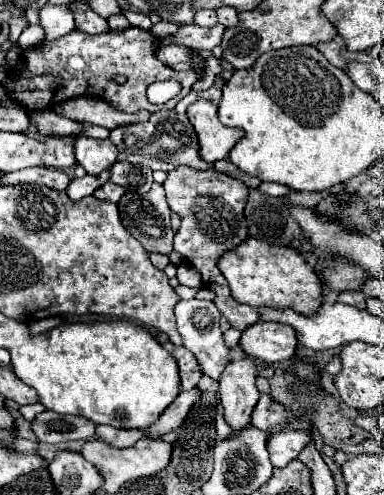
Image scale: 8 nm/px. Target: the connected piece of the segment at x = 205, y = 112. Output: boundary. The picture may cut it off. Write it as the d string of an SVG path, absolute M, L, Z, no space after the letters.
M197 100L187 108L189 122L199 136L199 152L205 162L223 160L235 142L243 138L243 130L223 126L217 118L217 106L209 100Z

